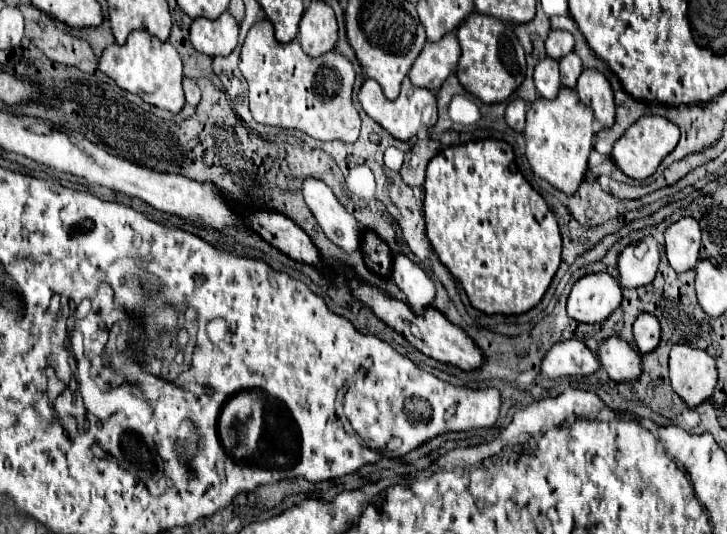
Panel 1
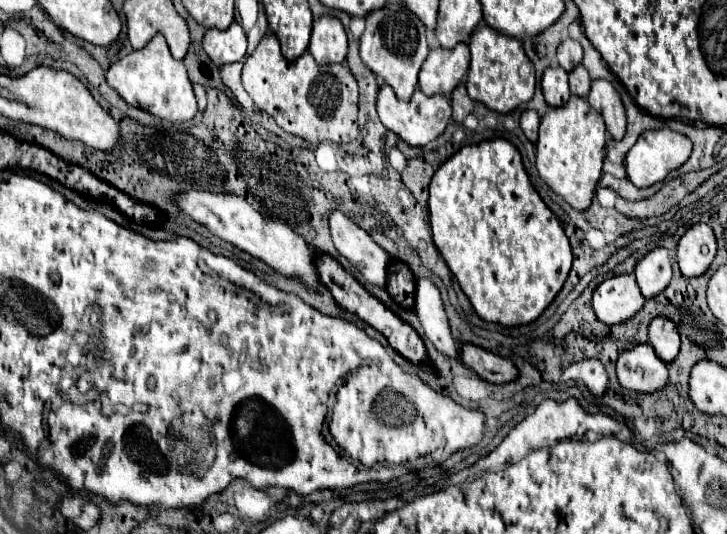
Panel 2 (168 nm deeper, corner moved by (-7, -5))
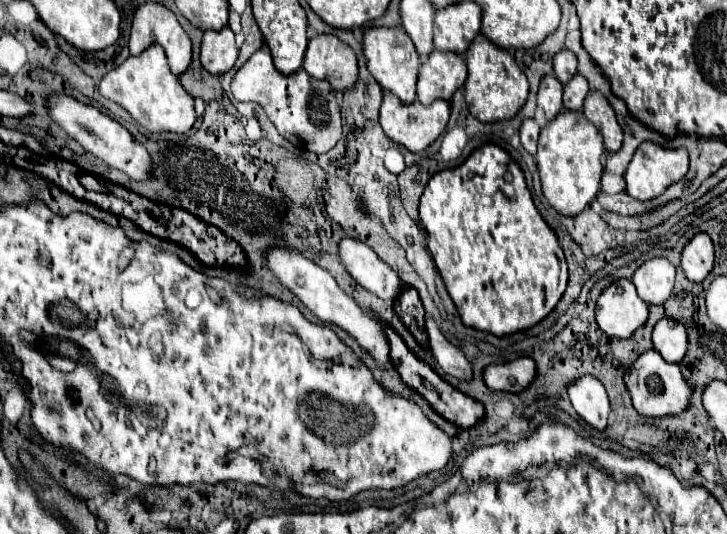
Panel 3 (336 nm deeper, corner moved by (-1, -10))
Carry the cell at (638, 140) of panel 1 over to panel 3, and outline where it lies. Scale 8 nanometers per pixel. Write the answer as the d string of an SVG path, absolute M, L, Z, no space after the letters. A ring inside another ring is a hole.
M642 142L630 160L624 180L626 192L636 200L650 200L660 196L670 184L682 180L688 172L688 152L684 148L664 148L656 142Z

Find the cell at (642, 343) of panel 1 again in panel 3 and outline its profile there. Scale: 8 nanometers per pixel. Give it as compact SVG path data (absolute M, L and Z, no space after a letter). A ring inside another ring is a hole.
M662 318L652 332L652 342L654 342L654 350L658 350L658 354L662 354L662 358L666 358L666 362L680 362L686 354L686 330L680 322L672 320L672 318Z

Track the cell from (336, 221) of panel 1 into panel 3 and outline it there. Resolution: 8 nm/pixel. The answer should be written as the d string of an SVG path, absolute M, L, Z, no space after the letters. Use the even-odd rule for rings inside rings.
M344 238L338 242L338 254L346 272L378 298L392 302L400 294L402 282L398 274L364 242Z

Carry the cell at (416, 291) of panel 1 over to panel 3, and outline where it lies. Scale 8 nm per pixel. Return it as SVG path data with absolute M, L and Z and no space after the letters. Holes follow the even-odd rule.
M426 314L426 334L430 342L430 352L436 358L436 362L446 370L446 374L458 378L458 380L470 380L472 378L472 368L466 360L466 356L452 346L446 336L440 332L436 320Z

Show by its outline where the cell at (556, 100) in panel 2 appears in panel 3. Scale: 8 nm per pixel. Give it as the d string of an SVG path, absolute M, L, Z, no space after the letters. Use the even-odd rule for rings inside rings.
M544 76L538 90L538 106L546 112L546 118L552 120L562 110L562 84L556 76Z

